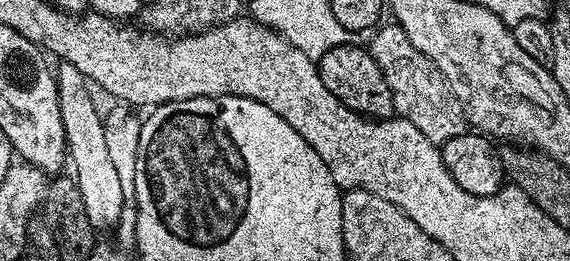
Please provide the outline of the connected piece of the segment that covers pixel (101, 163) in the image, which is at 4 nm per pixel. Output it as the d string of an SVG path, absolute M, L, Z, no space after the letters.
M61 63L56 70L56 91L62 112L62 128L68 140L70 170L72 166L71 173L74 175L77 190L82 192L82 204L86 204L86 216L93 230L115 231L122 216L122 185L118 178L118 171L110 160L109 149L106 148L104 119L94 112L90 83L78 68L68 63Z

